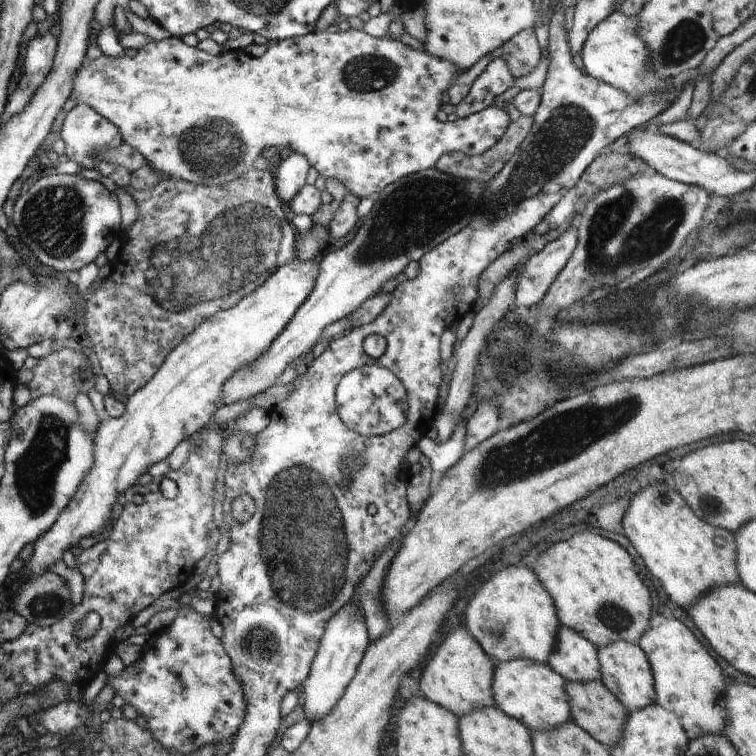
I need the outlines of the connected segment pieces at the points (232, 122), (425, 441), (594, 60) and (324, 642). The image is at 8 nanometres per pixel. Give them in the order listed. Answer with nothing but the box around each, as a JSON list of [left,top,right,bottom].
[[69,29,510,198],[417,422,466,472],[580,7,670,98],[304,600,369,724]]

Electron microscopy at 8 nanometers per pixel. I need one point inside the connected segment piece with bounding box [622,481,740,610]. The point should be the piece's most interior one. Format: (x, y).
(690, 558)

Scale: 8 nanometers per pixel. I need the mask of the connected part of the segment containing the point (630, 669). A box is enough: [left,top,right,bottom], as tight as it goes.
[597,640,657,712]

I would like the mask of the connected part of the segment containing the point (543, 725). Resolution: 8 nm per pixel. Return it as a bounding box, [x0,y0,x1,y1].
[492,658,573,732]

